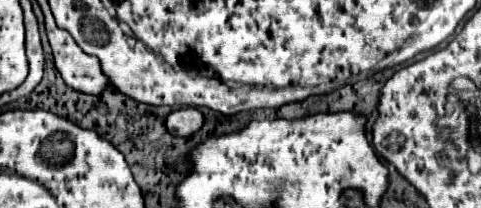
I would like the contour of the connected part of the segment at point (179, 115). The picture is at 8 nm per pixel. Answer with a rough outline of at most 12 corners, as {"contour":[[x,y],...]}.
{"contour":[[193,107],[171,111],[167,131],[189,137],[203,115]]}

